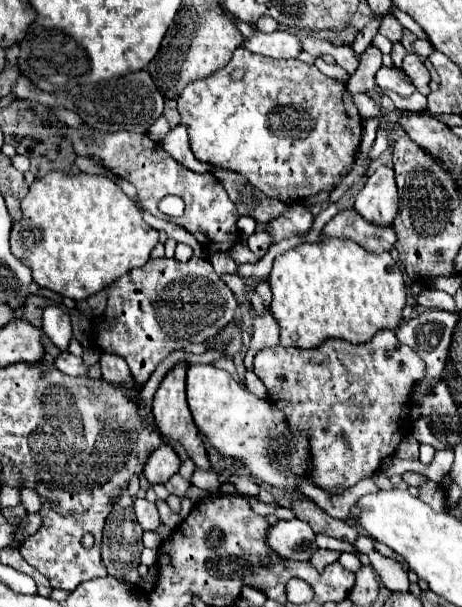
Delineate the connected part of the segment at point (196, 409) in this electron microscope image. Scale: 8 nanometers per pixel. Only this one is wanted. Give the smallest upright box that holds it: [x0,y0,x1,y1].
[187,365,309,491]

